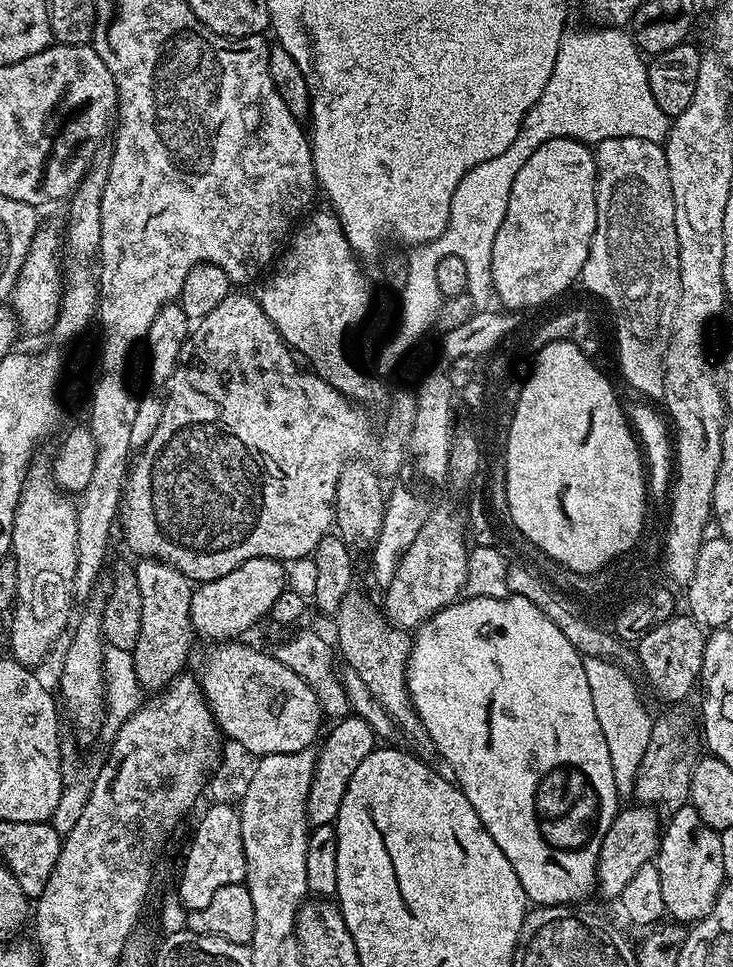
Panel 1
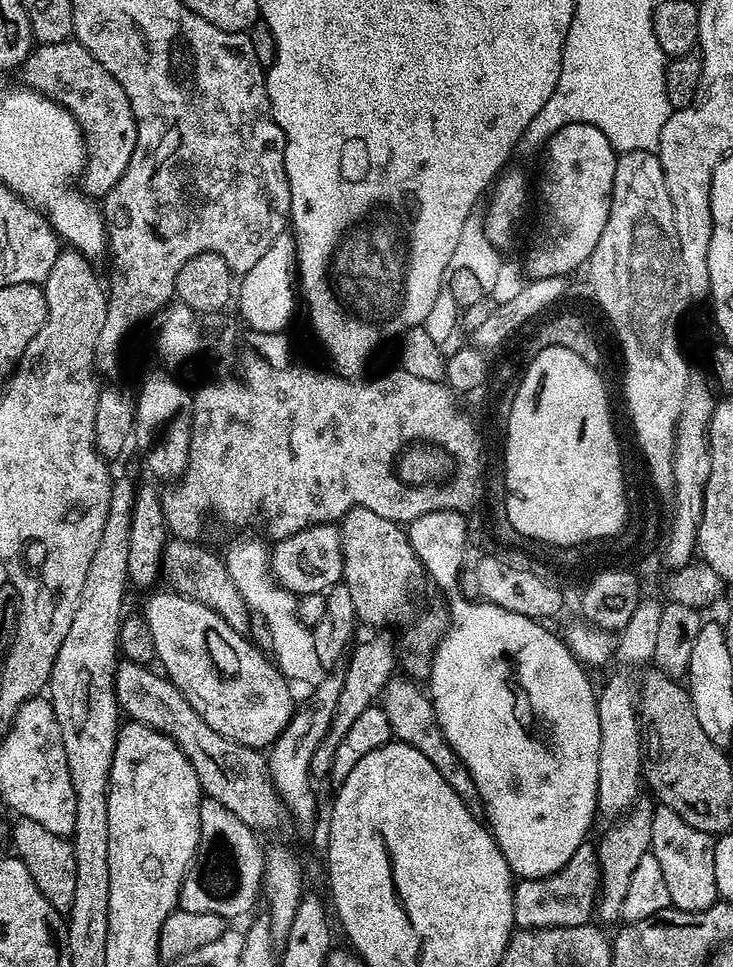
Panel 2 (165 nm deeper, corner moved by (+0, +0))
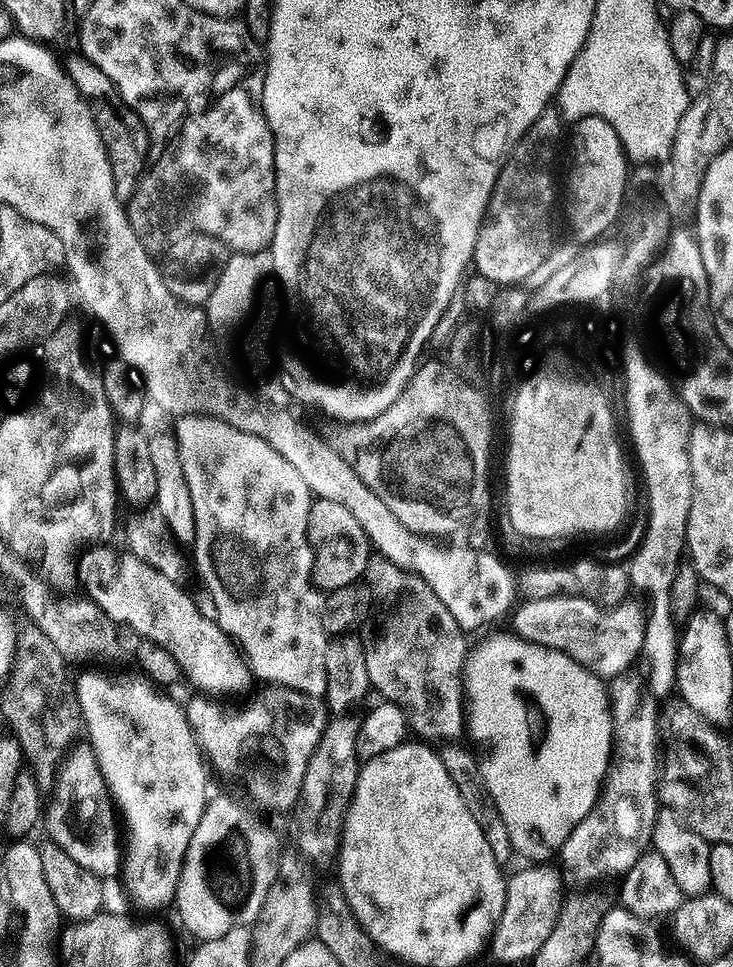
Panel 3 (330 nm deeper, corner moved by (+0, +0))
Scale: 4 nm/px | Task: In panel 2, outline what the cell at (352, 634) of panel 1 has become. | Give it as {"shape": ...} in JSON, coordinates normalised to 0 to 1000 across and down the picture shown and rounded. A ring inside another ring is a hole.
{"shape":[[[540,697],[524,711],[521,731],[527,743],[532,743],[536,762],[547,769],[565,771],[565,776],[572,776],[577,782],[587,784],[592,796],[598,796],[598,800],[603,800],[603,805],[608,805],[614,817],[619,817],[619,821],[625,821],[625,825],[630,825],[630,829],[638,835],[641,842],[647,842],[649,848],[659,849],[662,847],[660,832],[655,829],[652,813],[647,809],[647,805],[641,805],[641,796],[636,796],[630,784],[625,784],[625,780],[619,780],[614,767],[606,765],[603,755],[595,746],[595,735],[589,733],[585,717],[569,704],[550,697]]]}

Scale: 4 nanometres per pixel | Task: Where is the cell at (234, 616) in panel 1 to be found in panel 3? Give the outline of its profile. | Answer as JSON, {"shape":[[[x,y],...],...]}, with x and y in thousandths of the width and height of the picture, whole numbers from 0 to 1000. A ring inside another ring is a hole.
{"shape":[[[427,516],[419,560],[426,567],[426,602],[447,614],[482,607],[484,600],[501,593],[502,580],[510,575],[499,548],[488,544],[488,536],[467,519]]]}

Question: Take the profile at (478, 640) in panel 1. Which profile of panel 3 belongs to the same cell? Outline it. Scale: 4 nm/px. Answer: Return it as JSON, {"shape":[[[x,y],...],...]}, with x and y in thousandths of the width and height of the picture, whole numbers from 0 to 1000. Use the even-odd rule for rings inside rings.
{"shape":[[[677,656],[666,658],[643,667],[638,678],[633,681],[630,694],[630,731],[636,741],[636,761],[644,764],[652,779],[655,799],[663,809],[663,817],[668,817],[668,825],[674,825],[674,834],[679,834],[679,842],[685,842],[685,850],[690,850],[690,858],[696,858],[698,880],[705,886],[716,885],[720,891],[745,891],[763,882],[779,860],[794,850],[813,831],[828,800],[829,789],[834,787],[835,755],[834,734],[831,732],[831,713],[825,704],[813,699],[799,689],[791,688],[783,680],[764,675],[759,671],[711,662],[703,656]]]}

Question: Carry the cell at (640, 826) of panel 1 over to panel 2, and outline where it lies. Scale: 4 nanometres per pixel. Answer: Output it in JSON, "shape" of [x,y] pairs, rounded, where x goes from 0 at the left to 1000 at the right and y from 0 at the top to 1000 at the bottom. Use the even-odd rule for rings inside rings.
{"shape":[[[799,871],[783,879],[778,891],[754,906],[709,910],[700,919],[703,949],[708,961],[765,960],[804,954],[809,950],[819,920],[819,890],[813,888],[814,874]]]}

